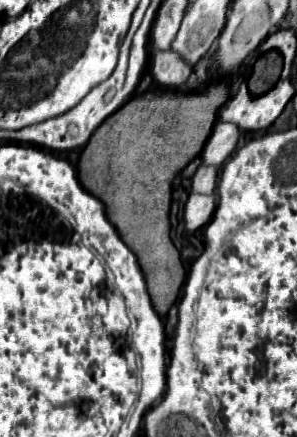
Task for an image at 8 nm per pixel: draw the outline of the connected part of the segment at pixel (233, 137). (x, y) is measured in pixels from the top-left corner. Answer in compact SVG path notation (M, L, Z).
M217 122L213 128L213 134L209 136L201 158L205 164L225 164L225 160L233 154L235 146L239 142L239 126L231 122Z

